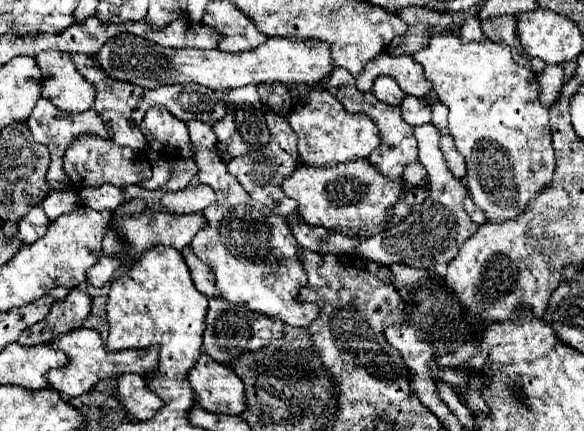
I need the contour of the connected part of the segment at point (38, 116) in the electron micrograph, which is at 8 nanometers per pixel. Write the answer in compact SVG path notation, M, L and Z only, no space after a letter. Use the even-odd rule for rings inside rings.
M38 99L30 119L28 119L28 129L34 137L36 143L45 145L50 151L50 157L52 157L52 163L50 163L50 169L48 169L48 183L52 189L66 189L70 187L70 179L64 175L64 169L62 169L62 157L64 157L64 151L66 147L82 133L94 133L94 135L106 135L106 139L112 137L112 131L110 127L106 127L106 123L102 123L102 117L98 117L98 113L94 109L88 109L84 113L76 113L76 115L70 115L70 113L62 113L58 111L52 103L48 103L46 99Z

